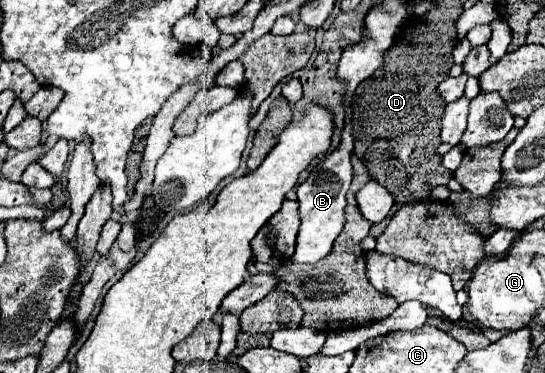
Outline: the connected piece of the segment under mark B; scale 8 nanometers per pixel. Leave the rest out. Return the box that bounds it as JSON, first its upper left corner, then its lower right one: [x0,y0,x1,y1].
[292,127,354,263]

